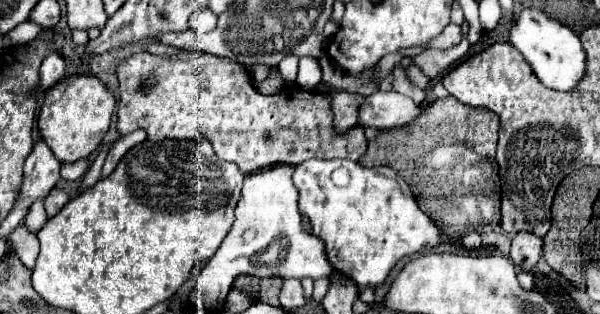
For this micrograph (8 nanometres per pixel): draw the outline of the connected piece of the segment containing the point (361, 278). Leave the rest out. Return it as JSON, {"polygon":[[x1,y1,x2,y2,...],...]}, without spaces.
{"polygon":[[307,160,295,166,295,188,299,190,299,212,309,218,313,234,325,242,327,256,335,270,351,278,361,290,365,286,379,286,385,282,391,268,405,256,423,248,433,248,441,242,441,230,419,208,411,186,391,166,365,168,351,160]]}

